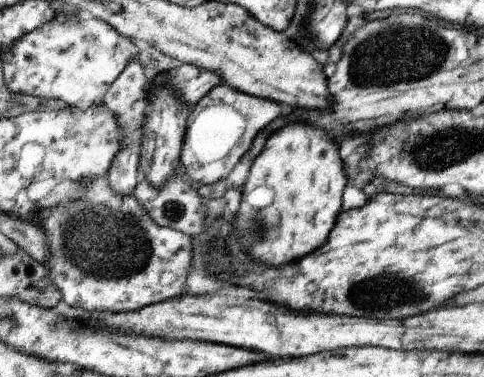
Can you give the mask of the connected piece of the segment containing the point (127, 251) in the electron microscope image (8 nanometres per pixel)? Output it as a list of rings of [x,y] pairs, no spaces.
[[[106,178],[94,179],[90,185],[91,186],[87,193],[79,200],[70,202],[65,206],[46,208],[44,211],[39,213],[39,217],[36,219],[36,221],[38,221],[37,225],[40,225],[40,227],[45,231],[49,241],[49,255],[47,256],[47,263],[42,265],[46,266],[49,278],[55,282],[56,287],[60,289],[63,300],[72,307],[81,307],[82,310],[89,312],[104,311],[118,313],[133,312],[146,308],[147,305],[164,301],[164,299],[179,298],[182,296],[184,285],[186,285],[186,277],[188,277],[188,269],[190,269],[190,263],[192,263],[193,236],[190,234],[184,235],[184,232],[174,233],[172,228],[158,227],[156,222],[152,220],[152,217],[148,215],[147,211],[139,203],[138,199],[136,199],[133,195],[121,196],[120,194],[116,194],[115,191],[111,189],[110,184],[106,182]]]

